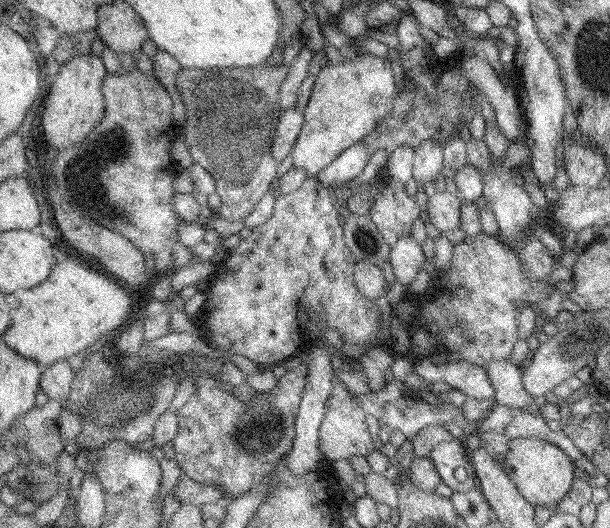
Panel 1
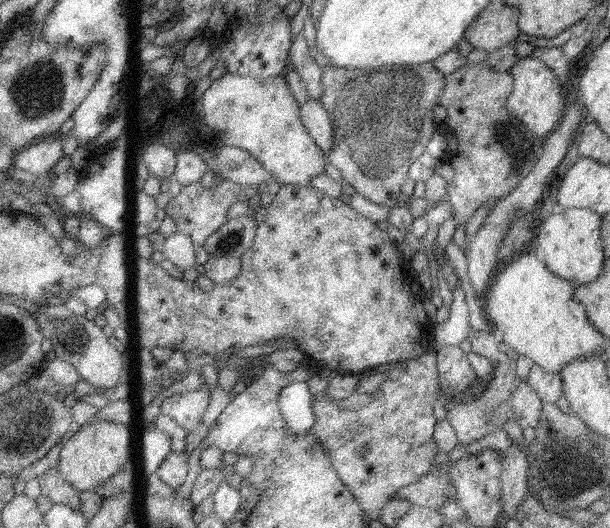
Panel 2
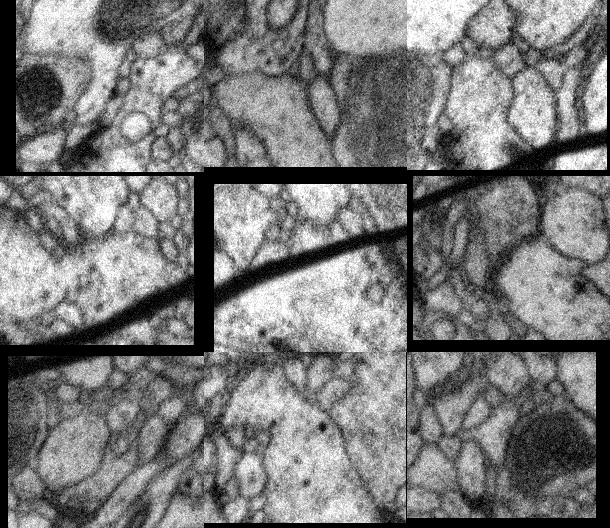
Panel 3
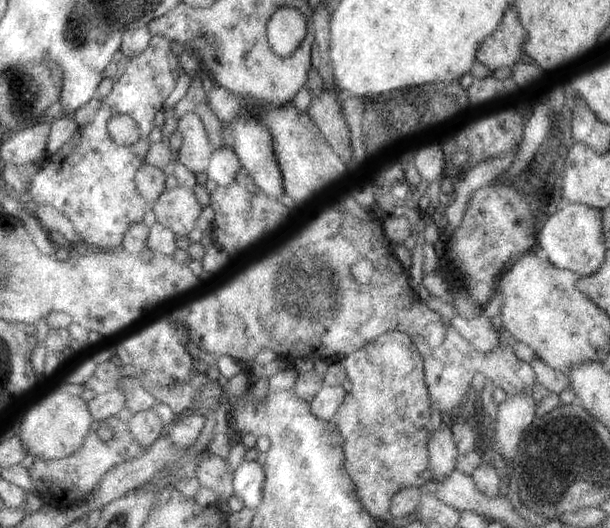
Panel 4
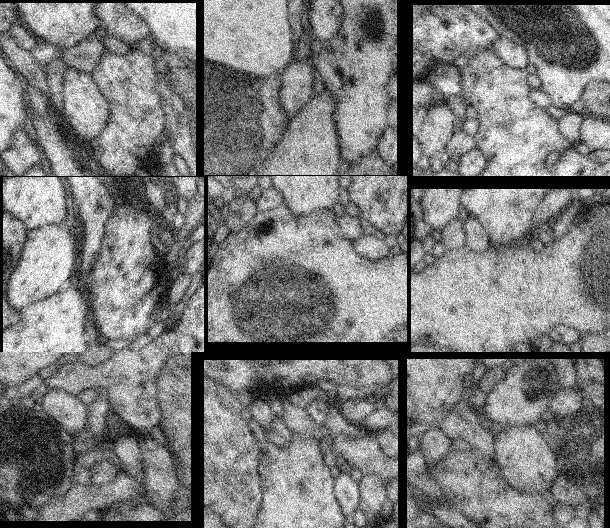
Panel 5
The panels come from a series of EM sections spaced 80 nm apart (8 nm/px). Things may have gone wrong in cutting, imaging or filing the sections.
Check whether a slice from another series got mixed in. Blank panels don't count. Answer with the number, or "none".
none

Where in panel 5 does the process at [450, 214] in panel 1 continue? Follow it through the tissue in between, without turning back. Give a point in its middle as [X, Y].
[439, 201]

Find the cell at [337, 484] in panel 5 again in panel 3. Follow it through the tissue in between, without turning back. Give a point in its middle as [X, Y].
[251, 473]

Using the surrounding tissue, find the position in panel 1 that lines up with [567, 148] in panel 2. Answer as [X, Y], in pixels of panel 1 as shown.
[34, 165]

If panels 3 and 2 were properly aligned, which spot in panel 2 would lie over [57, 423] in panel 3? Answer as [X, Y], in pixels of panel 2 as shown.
[77, 421]

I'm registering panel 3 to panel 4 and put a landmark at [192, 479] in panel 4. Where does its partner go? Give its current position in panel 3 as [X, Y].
[198, 479]

